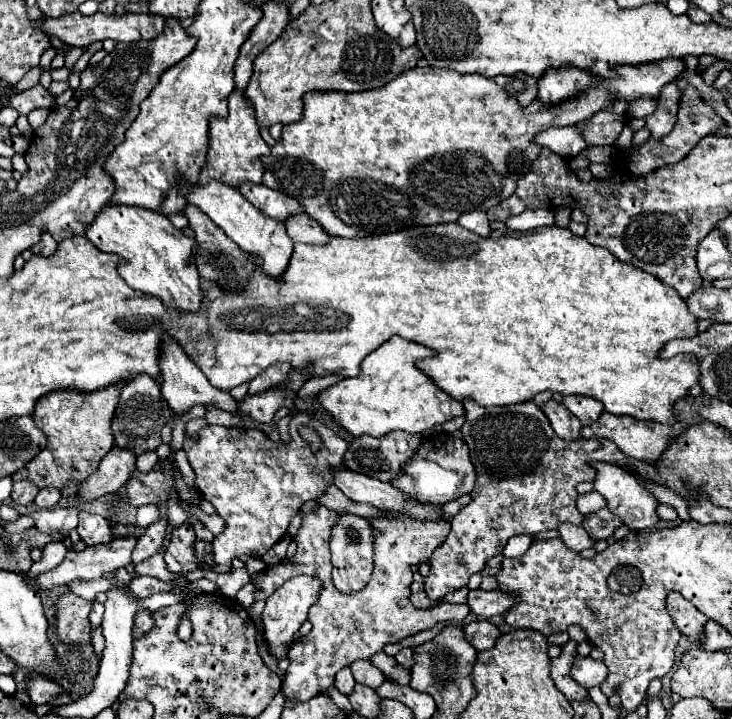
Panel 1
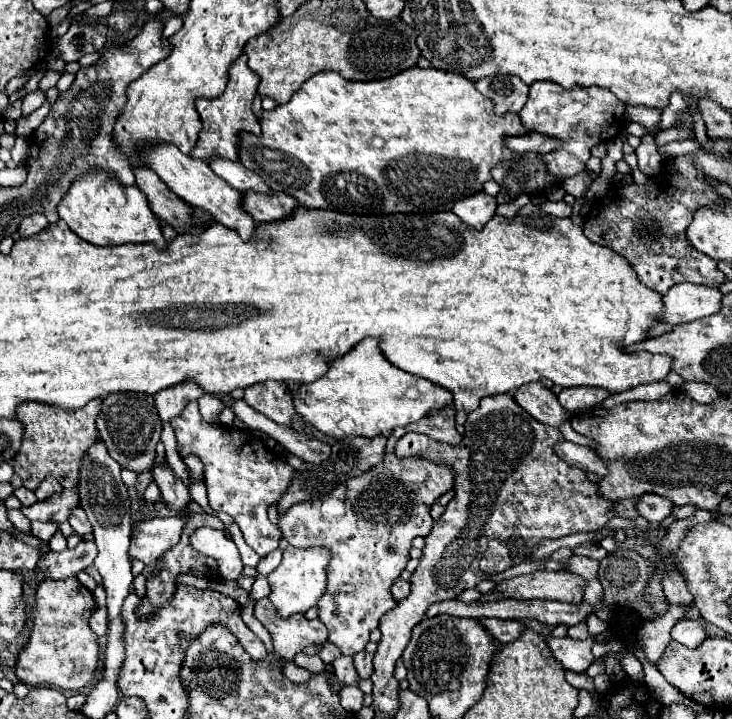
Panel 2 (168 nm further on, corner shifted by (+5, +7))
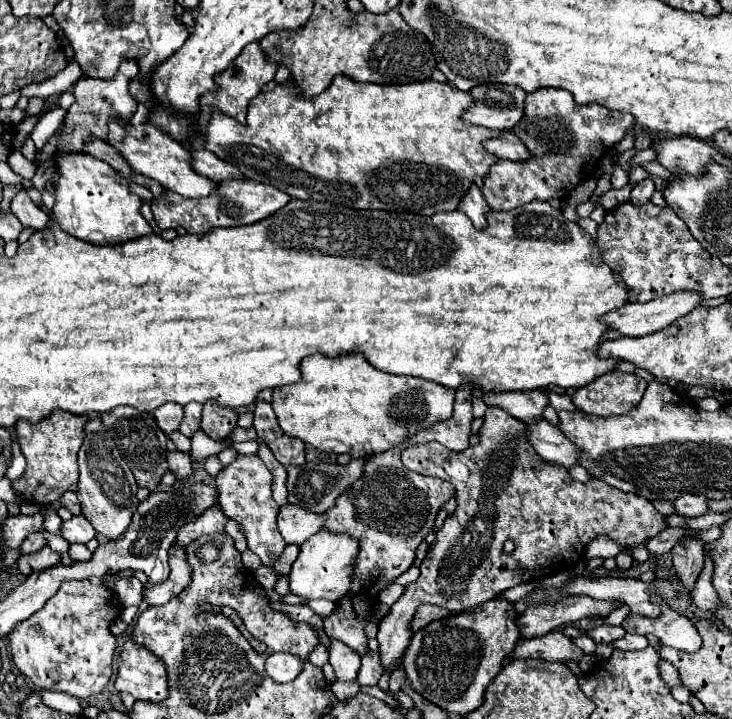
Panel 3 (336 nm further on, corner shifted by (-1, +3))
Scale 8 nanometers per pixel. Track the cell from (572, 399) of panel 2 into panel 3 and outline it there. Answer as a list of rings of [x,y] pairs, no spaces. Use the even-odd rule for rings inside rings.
[[[612,371],[600,379],[596,379],[592,385],[586,385],[584,389],[576,389],[572,395],[572,403],[578,411],[592,413],[592,415],[620,415],[634,409],[648,387],[648,381],[630,375]]]

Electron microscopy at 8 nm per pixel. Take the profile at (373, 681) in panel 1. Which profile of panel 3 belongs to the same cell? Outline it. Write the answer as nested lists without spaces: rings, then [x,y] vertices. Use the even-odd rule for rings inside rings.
[[[368,651],[364,657],[362,657],[362,667],[358,671],[358,683],[360,685],[376,685],[378,679],[382,677],[384,669],[378,661],[378,651]]]

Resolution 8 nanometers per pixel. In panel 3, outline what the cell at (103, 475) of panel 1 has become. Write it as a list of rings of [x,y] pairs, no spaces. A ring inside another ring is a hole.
[[[42,513],[14,515],[14,517],[10,515],[8,521],[4,521],[4,543],[8,547],[16,549],[34,531],[44,531],[44,517],[42,517]]]

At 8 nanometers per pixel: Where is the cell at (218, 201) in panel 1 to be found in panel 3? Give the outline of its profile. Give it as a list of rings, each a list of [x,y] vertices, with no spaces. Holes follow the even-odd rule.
[[[138,105],[138,111],[128,119],[124,127],[118,125],[118,121],[112,121],[110,133],[108,133],[108,143],[118,149],[128,163],[132,163],[132,169],[140,171],[146,177],[156,179],[158,183],[164,185],[164,189],[170,189],[182,197],[190,199],[200,199],[200,197],[210,197],[216,191],[216,183],[208,181],[208,177],[202,177],[194,171],[192,167],[192,155],[186,147],[182,147],[178,141],[168,137],[164,131],[158,131],[150,121],[148,121],[148,107]]]

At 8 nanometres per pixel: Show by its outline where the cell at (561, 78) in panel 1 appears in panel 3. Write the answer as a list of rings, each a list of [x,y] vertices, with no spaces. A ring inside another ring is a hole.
[[[536,89],[528,93],[524,117],[512,127],[512,133],[524,141],[532,159],[518,163],[500,159],[490,167],[482,187],[488,205],[494,211],[510,211],[532,201],[568,197],[580,181],[594,175],[602,155],[612,149],[634,123],[630,113],[612,111],[598,103],[576,105],[564,89]],[[538,119],[556,119],[556,123],[538,123]]]

